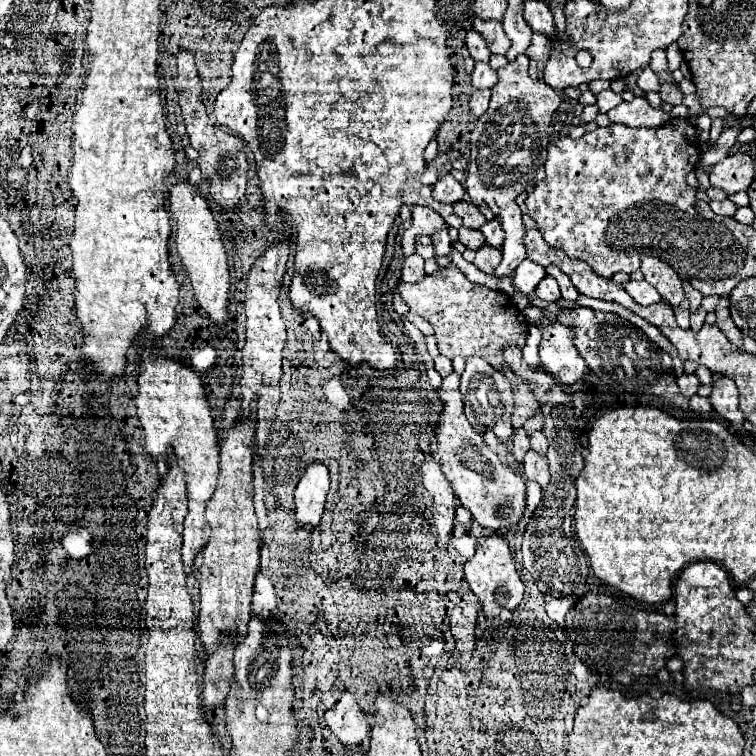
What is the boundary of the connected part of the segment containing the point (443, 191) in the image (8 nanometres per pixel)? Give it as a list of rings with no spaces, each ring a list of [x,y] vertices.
[[[451,174],[441,176],[433,186],[433,198],[437,202],[445,202],[445,204],[455,204],[455,202],[463,200],[465,193],[465,188]]]

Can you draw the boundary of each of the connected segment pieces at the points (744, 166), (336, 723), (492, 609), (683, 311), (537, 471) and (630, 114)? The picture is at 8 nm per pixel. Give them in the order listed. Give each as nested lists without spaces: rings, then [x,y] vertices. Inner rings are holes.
[[[737,152],[737,154],[729,154],[725,160],[717,162],[711,168],[711,186],[725,190],[727,194],[735,194],[741,190],[747,190],[749,184],[755,178],[755,170],[753,170],[753,160],[751,156]]]
[[[345,692],[343,698],[333,706],[333,734],[345,744],[361,744],[369,736],[371,728],[367,724],[365,712],[359,708],[355,696]]]
[[[493,534],[493,536],[483,536],[477,542],[477,550],[473,558],[465,562],[465,580],[469,582],[473,594],[479,598],[483,606],[483,612],[489,618],[497,616],[501,608],[507,608],[507,610],[517,608],[517,586],[523,586],[523,582],[519,578],[517,564],[513,562],[513,556],[505,538]]]
[[[685,300],[677,306],[677,308],[673,308],[675,310],[675,318],[677,318],[677,324],[681,326],[681,328],[689,328],[689,304],[685,304]]]
[[[527,450],[525,458],[523,458],[523,466],[525,466],[525,476],[527,480],[535,480],[541,484],[541,488],[547,488],[549,484],[549,464],[547,458],[537,454],[535,450]]]
[[[637,96],[633,102],[621,102],[613,110],[607,112],[611,122],[625,124],[625,126],[647,126],[647,128],[657,128],[665,124],[671,116],[665,110],[653,108],[645,98]]]

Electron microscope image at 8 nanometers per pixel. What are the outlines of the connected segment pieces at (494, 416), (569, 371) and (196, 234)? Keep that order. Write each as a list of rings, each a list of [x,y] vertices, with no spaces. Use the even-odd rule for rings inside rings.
[[[479,356],[467,358],[467,368],[461,376],[461,396],[465,402],[465,416],[477,432],[485,434],[487,430],[491,430],[501,440],[509,440],[513,436],[513,426],[511,426],[513,392],[511,392],[511,384],[499,370],[489,366]]]
[[[539,322],[537,328],[541,330],[541,366],[563,386],[571,386],[581,380],[589,370],[573,346],[573,330],[565,324],[553,322]]]
[[[189,180],[177,182],[169,188],[169,208],[173,220],[177,224],[177,250],[181,262],[187,270],[187,276],[193,284],[195,298],[205,308],[209,318],[217,324],[227,320],[227,294],[229,294],[229,268],[227,268],[227,252],[221,240],[221,230],[217,220],[211,214],[209,202],[199,194],[199,188]]]

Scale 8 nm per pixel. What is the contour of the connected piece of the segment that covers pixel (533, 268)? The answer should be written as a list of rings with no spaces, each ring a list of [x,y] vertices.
[[[525,258],[515,268],[511,280],[513,280],[513,286],[531,300],[531,298],[535,298],[535,286],[537,286],[537,282],[541,282],[543,278],[545,278],[545,268],[539,266],[539,264],[535,264],[533,260]]]

